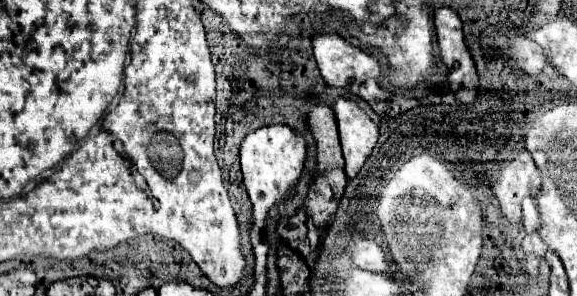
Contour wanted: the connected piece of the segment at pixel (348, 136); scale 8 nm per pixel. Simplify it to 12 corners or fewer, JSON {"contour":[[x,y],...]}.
{"contour":[[351,100],[335,102],[345,172],[353,180],[377,144],[377,126]]}

